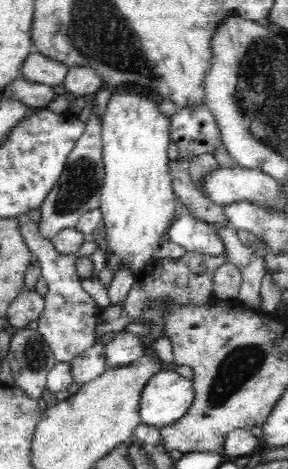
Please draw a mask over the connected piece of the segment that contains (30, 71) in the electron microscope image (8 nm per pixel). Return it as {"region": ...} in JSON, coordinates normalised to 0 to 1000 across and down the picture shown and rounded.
{"region":[[[122,98],[101,113],[83,139],[69,147],[69,164],[94,173],[146,177],[156,183],[201,183],[222,175],[240,147],[226,136],[128,111]]]}

